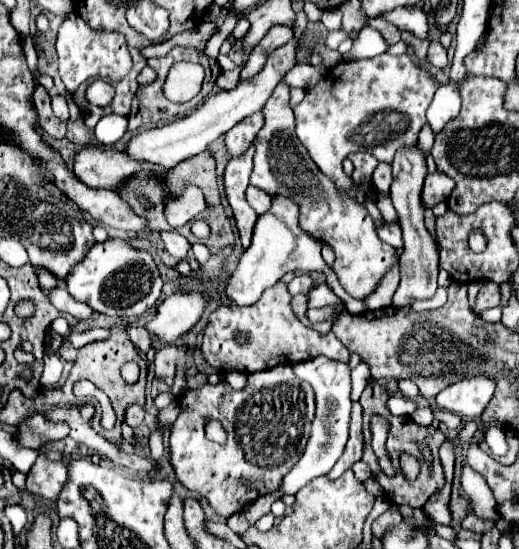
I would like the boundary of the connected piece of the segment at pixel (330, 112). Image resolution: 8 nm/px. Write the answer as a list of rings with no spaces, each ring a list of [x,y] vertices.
[[[382,53],[372,59],[342,61],[314,87],[306,89],[306,97],[294,109],[296,135],[320,171],[332,177],[336,187],[348,191],[352,179],[342,171],[342,161],[362,145],[360,123],[372,123],[380,117],[380,125],[372,125],[372,149],[392,145],[394,139],[402,139],[402,147],[414,147],[420,129],[426,125],[426,109],[438,87],[436,75],[428,67],[418,67],[408,55],[394,57]]]

